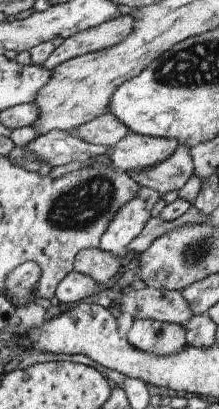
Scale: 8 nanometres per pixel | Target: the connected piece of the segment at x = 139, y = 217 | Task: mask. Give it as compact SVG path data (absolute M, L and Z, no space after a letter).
M140 187L136 196L115 212L111 223L101 236L100 248L114 256L119 256L125 263L129 259L129 254L121 255L125 253L131 240L143 231L147 221L152 217L152 207L159 198L161 195L158 191Z

